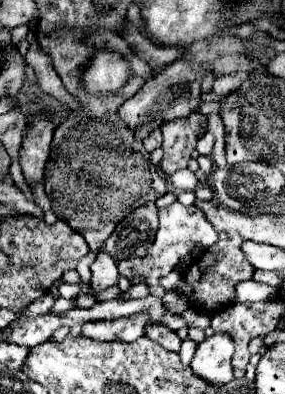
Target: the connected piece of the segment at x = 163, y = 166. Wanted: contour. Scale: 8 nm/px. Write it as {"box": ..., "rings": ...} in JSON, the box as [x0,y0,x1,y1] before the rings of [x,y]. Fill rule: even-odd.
{"box":[160,111,208,177],"rings":[[[194,111],[188,117],[178,121],[170,121],[162,125],[162,151],[164,159],[160,163],[160,171],[168,177],[178,169],[186,169],[192,159],[192,151],[196,149],[198,135],[208,127],[208,117]]]}

